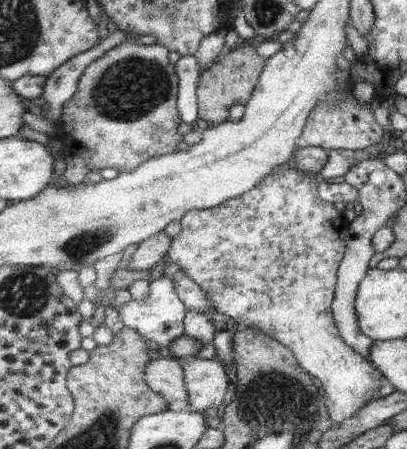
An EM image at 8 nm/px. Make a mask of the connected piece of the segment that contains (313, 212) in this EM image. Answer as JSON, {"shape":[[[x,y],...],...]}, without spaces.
{"shape":[[[280,166],[267,177],[264,177],[260,183],[256,184],[251,191],[245,192],[239,197],[227,200],[219,206],[212,207],[206,210],[191,210],[188,214],[180,220],[181,230],[180,235],[176,235],[174,239],[171,240],[171,245],[168,254],[168,261],[178,264],[181,268],[181,273],[191,278],[202,291],[208,296],[208,301],[213,304],[213,309],[215,313],[225,314],[230,318],[234,319],[234,322],[240,327],[250,327],[253,329],[261,330],[263,333],[267,333],[269,337],[275,338],[280,344],[287,345],[288,348],[292,350],[298,364],[303,367],[303,369],[310,374],[320,379],[320,384],[324,388],[325,396],[327,400],[328,412],[331,413],[331,426],[336,426],[338,423],[356,415],[356,411],[362,409],[364,405],[370,403],[374,400],[379,392],[380,384],[387,379],[384,378],[383,373],[380,372],[378,368],[372,365],[369,358],[364,358],[360,356],[356,350],[352,350],[346,342],[344,342],[343,337],[339,334],[339,327],[335,323],[334,317],[334,300],[336,283],[339,280],[339,270],[338,266],[342,262],[342,258],[346,254],[347,250],[347,239],[346,232],[348,232],[348,220],[344,220],[344,216],[332,206],[332,203],[325,201],[318,190],[316,190],[316,180],[296,170],[286,170],[286,166]]]}

